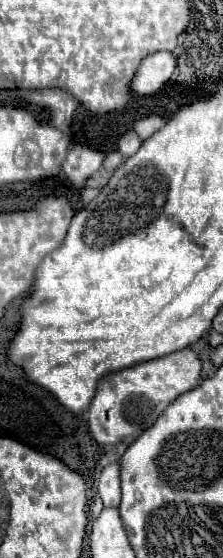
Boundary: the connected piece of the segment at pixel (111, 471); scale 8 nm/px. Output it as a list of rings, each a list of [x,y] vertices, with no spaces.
[[[119,461],[107,465],[103,471],[101,471],[101,477],[99,477],[99,495],[103,499],[103,505],[105,507],[119,507],[119,501],[121,501],[121,469],[119,469]]]

